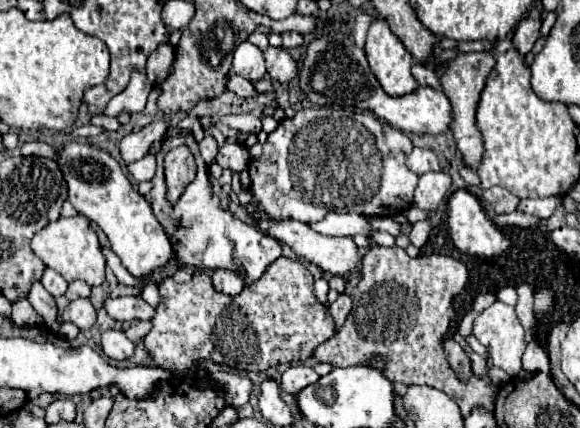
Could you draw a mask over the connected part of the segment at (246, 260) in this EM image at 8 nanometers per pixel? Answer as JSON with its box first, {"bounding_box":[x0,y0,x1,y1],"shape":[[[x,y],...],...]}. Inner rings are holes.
{"bounding_box":[146,134,282,286],"shape":[[[192,134],[164,140],[160,146],[160,152],[156,154],[156,162],[158,162],[158,166],[156,166],[156,174],[152,178],[152,190],[146,194],[146,200],[150,202],[154,216],[166,230],[166,234],[172,242],[172,248],[174,248],[174,258],[180,266],[184,264],[184,266],[194,266],[194,268],[202,268],[202,270],[218,270],[218,268],[234,270],[234,272],[242,274],[244,286],[250,286],[264,274],[268,264],[272,264],[276,258],[282,256],[282,248],[276,238],[262,234],[258,228],[238,220],[230,210],[220,208],[220,200],[214,194],[210,178],[208,178],[208,166],[202,160],[202,156],[198,152],[198,144],[194,142]],[[182,144],[188,146],[190,152],[194,154],[198,172],[196,172],[196,178],[184,188],[178,204],[170,206],[166,200],[162,160],[168,150],[172,150],[174,146],[182,146]]]}

